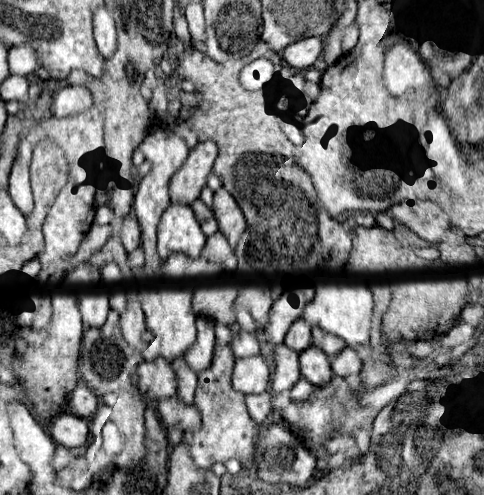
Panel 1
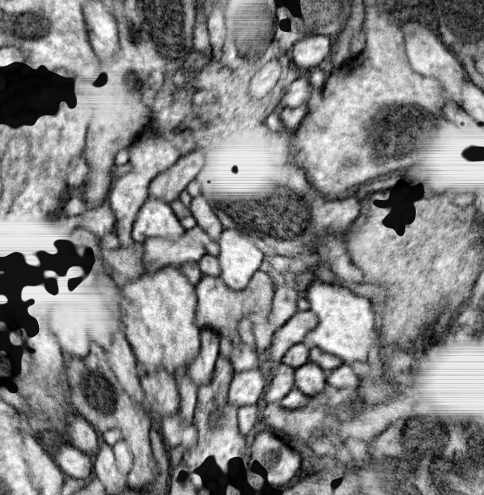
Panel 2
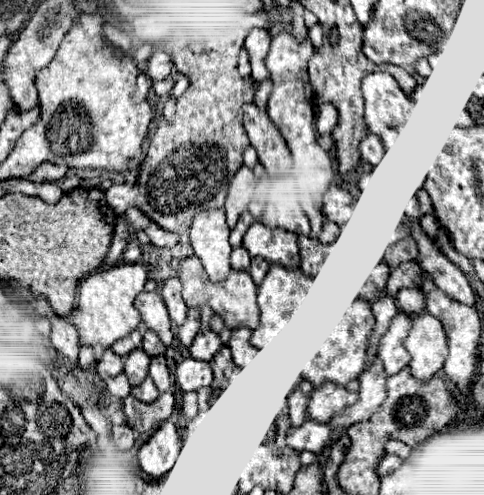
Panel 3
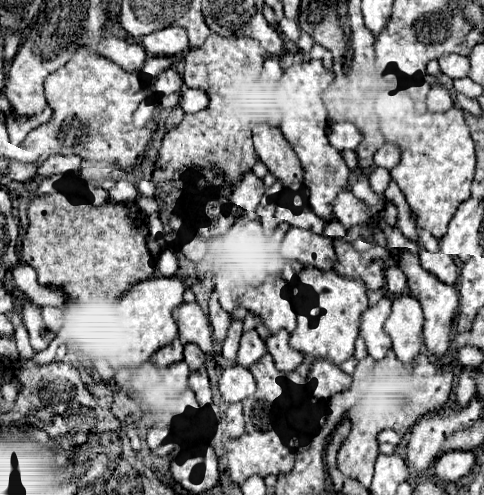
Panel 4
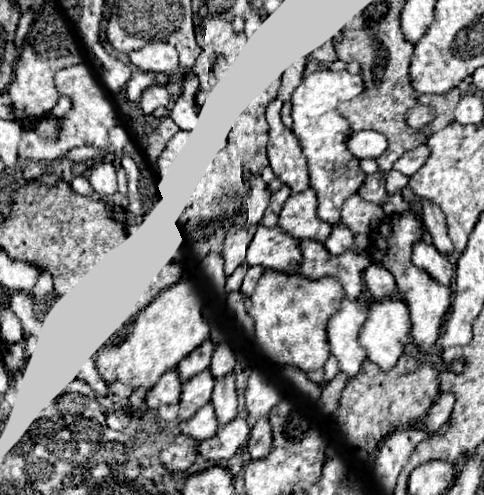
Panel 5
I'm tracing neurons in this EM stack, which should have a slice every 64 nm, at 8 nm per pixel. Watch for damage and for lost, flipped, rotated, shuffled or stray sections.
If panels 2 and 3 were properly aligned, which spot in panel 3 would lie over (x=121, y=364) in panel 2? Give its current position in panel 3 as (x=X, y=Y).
(x=377, y=385)

